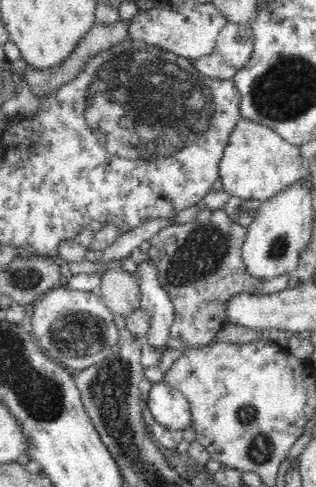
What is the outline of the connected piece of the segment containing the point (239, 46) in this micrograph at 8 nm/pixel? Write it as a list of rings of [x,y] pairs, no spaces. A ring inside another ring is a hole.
[[[228,22],[218,36],[216,51],[228,65],[240,70],[251,61],[255,51],[255,36],[250,26]]]

